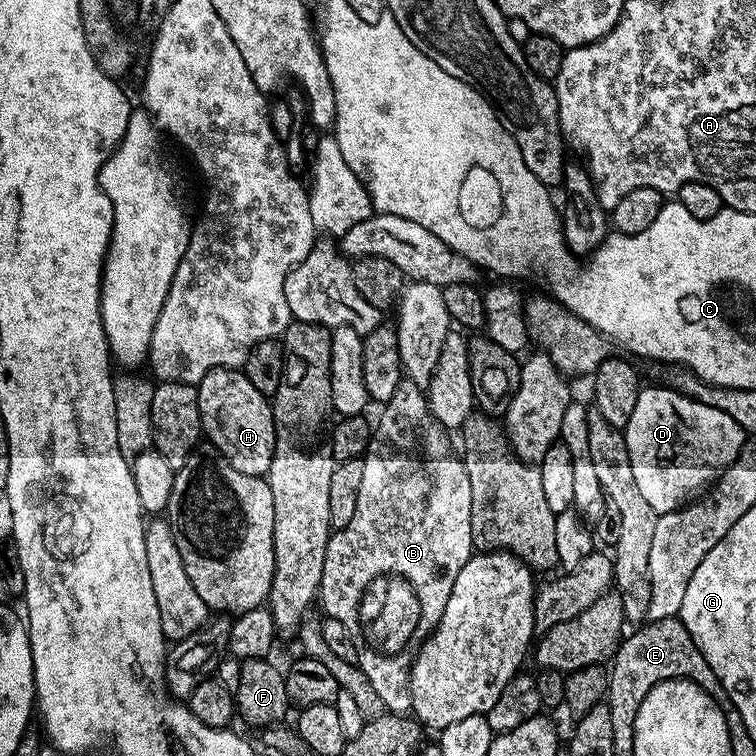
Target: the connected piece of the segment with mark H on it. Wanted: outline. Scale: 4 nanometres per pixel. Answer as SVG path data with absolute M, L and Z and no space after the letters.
M215 368L201 378L196 389L198 410L203 435L213 449L224 455L242 474L264 476L274 454L274 420L271 401L260 391L254 390L254 382L235 368Z

